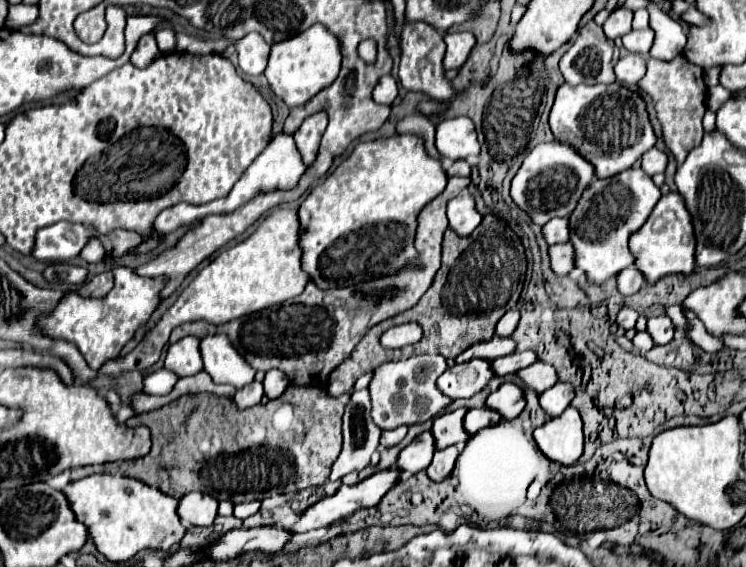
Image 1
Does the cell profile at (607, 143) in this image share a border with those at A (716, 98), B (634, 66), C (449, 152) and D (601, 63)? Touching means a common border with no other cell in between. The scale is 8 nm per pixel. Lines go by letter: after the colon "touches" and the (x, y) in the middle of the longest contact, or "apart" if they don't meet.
A: apart
B: touches (622, 83)
C: apart
D: touches (589, 84)

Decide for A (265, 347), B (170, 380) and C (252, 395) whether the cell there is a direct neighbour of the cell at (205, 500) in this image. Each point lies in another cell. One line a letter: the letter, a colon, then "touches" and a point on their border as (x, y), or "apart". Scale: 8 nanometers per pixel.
A: apart
B: apart
C: apart

